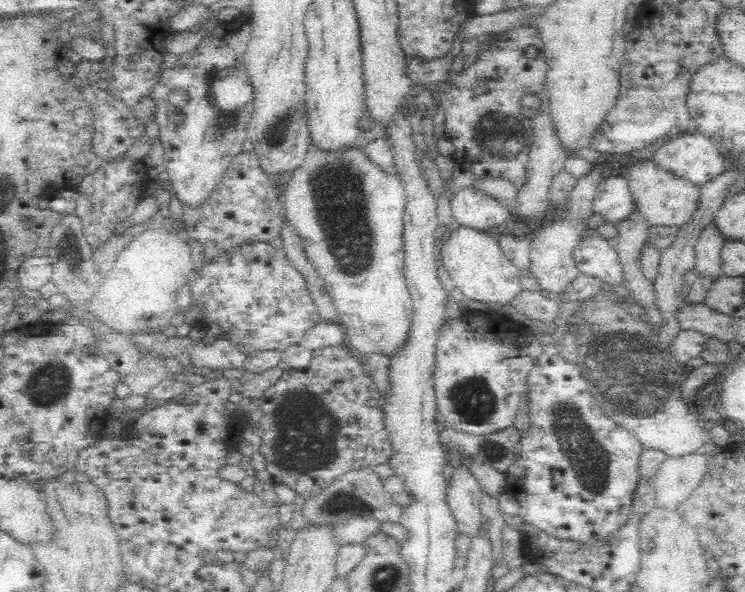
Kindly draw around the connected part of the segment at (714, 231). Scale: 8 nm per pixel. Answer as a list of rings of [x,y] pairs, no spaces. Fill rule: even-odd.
[[[716,223],[705,226],[695,244],[696,273],[708,273],[716,278],[720,275],[720,251],[725,241],[724,231]]]

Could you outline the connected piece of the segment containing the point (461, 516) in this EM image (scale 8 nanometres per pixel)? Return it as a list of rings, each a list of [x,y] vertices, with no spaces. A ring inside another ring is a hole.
[[[460,464],[447,472],[447,501],[458,521],[464,539],[473,535],[481,520],[481,496],[484,493],[478,479]]]

